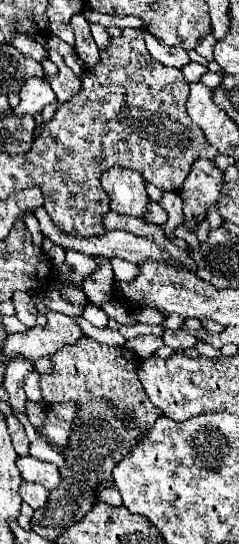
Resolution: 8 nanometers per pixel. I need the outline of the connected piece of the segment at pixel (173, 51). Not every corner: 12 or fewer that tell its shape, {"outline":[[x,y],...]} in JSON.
{"outline":[[147,30],[147,50],[157,62],[173,68],[189,64],[181,48],[161,44]]}

